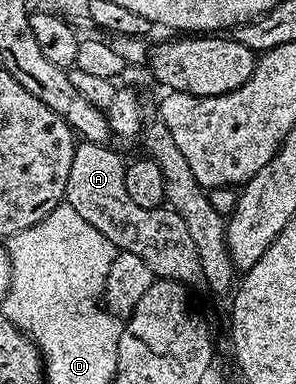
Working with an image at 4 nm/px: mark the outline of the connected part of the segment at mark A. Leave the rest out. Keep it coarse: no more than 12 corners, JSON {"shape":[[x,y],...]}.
{"shape":[[77,144],[67,206],[155,278],[203,282],[185,221],[127,193],[126,161]]}

